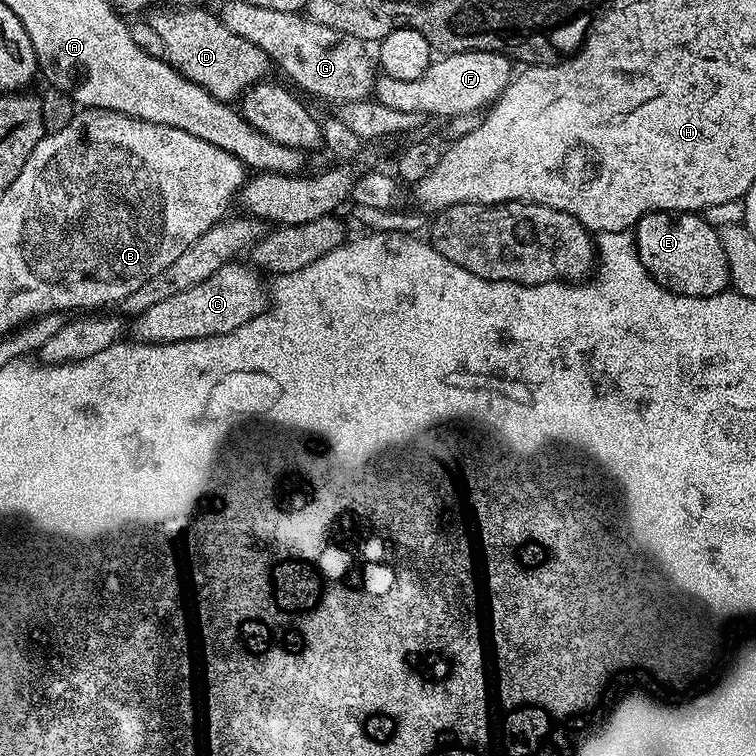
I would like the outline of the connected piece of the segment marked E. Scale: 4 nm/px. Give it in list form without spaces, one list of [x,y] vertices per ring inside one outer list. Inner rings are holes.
[[[651,212],[636,224],[634,235],[636,249],[642,266],[663,288],[669,288],[680,296],[719,296],[729,287],[728,263],[722,250],[719,231],[704,221],[703,215],[695,212]]]

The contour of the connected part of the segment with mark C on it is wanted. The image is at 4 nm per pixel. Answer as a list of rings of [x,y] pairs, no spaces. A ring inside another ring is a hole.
[[[233,262],[222,266],[222,270],[214,270],[210,278],[198,282],[198,286],[190,286],[190,290],[182,290],[179,294],[173,294],[170,298],[165,298],[163,302],[158,302],[150,306],[150,310],[139,313],[136,320],[130,324],[132,332],[137,341],[146,344],[169,344],[170,342],[180,342],[182,340],[197,340],[206,336],[225,336],[250,322],[255,316],[262,315],[270,307],[270,292],[266,287],[265,277],[251,263]]]

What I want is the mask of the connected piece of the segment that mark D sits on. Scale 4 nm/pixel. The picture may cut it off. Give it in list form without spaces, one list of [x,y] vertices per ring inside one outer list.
[[[156,6],[147,13],[146,19],[150,26],[154,26],[154,30],[158,30],[158,35],[162,38],[163,59],[167,60],[172,68],[178,70],[187,80],[202,86],[202,90],[206,90],[214,98],[229,102],[239,101],[247,88],[259,84],[269,75],[268,55],[258,46],[254,46],[254,42],[246,42],[246,38],[234,34],[234,30],[230,30],[230,26],[222,23],[215,11],[207,12],[204,8],[158,8]]]

